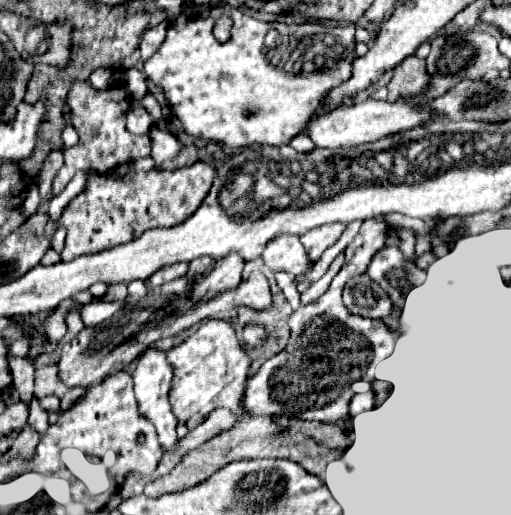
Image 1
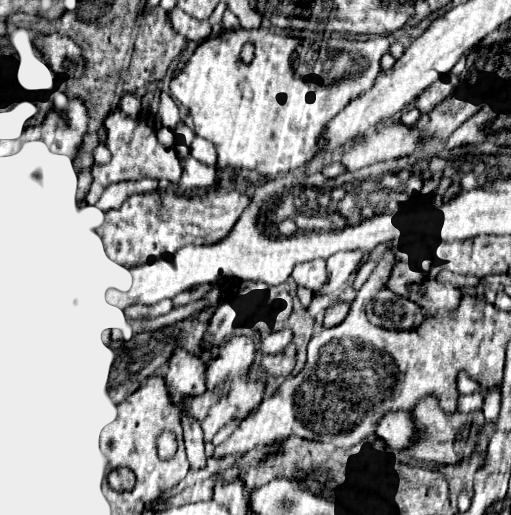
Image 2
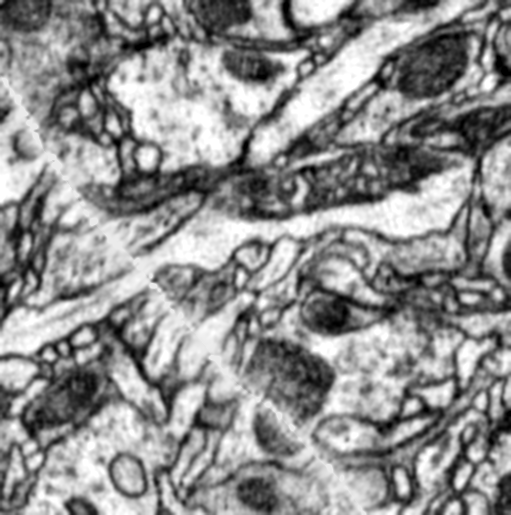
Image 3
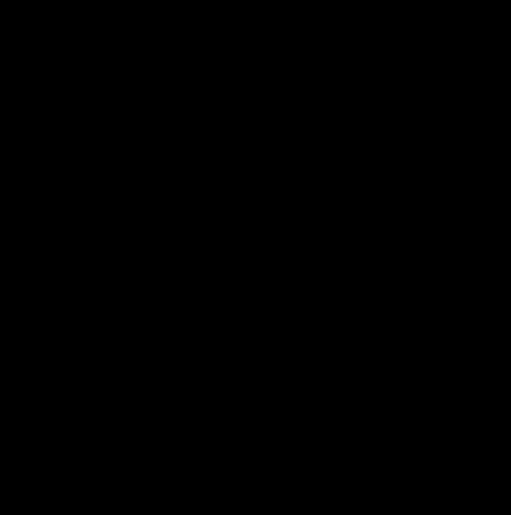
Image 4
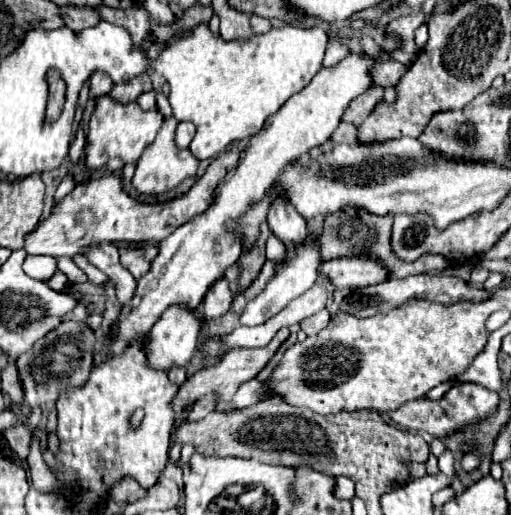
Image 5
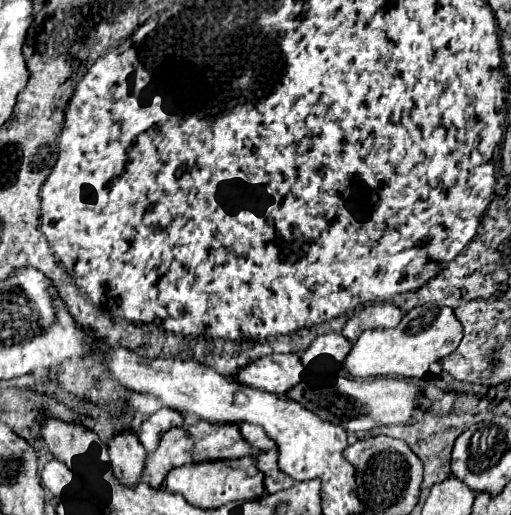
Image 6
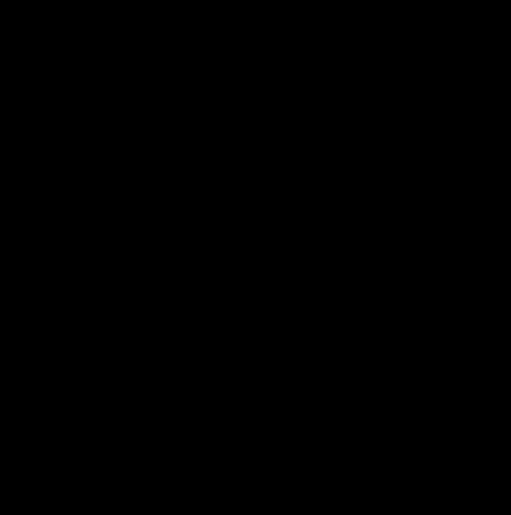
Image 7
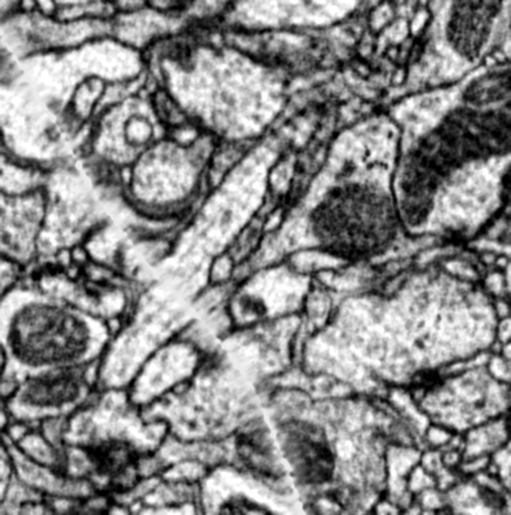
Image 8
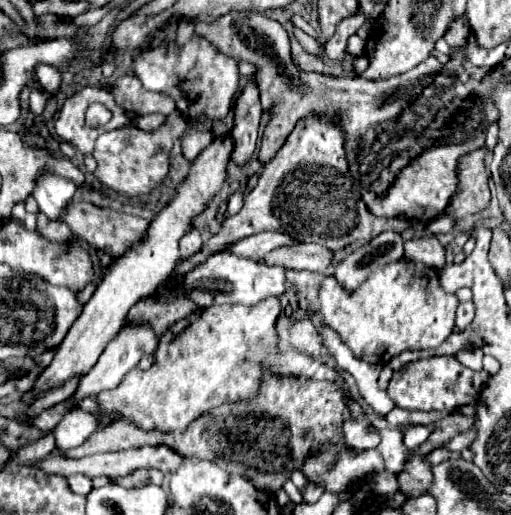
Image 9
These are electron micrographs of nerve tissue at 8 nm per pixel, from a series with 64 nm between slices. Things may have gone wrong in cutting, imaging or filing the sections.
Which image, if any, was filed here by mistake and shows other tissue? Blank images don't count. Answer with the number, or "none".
6

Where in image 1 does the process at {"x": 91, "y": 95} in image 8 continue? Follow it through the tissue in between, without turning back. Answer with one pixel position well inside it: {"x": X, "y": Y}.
{"x": 101, "y": 79}

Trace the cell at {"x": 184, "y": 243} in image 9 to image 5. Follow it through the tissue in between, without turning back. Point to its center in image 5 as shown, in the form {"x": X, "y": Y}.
{"x": 220, "y": 300}

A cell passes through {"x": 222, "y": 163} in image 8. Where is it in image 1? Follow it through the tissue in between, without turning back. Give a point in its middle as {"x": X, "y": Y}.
{"x": 112, "y": 210}

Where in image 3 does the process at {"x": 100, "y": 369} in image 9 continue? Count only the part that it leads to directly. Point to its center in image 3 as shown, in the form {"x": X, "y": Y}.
{"x": 162, "y": 352}

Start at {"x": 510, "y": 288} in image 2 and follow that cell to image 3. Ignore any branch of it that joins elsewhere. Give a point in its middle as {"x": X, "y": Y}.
{"x": 469, "y": 300}

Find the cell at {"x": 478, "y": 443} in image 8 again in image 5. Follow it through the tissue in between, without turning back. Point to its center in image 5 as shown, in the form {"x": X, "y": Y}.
{"x": 506, "y": 443}

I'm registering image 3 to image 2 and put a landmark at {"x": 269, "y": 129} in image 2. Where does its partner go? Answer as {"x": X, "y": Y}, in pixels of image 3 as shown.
{"x": 209, "y": 128}

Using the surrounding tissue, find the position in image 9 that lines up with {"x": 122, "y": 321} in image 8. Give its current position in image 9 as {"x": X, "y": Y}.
{"x": 86, "y": 295}

